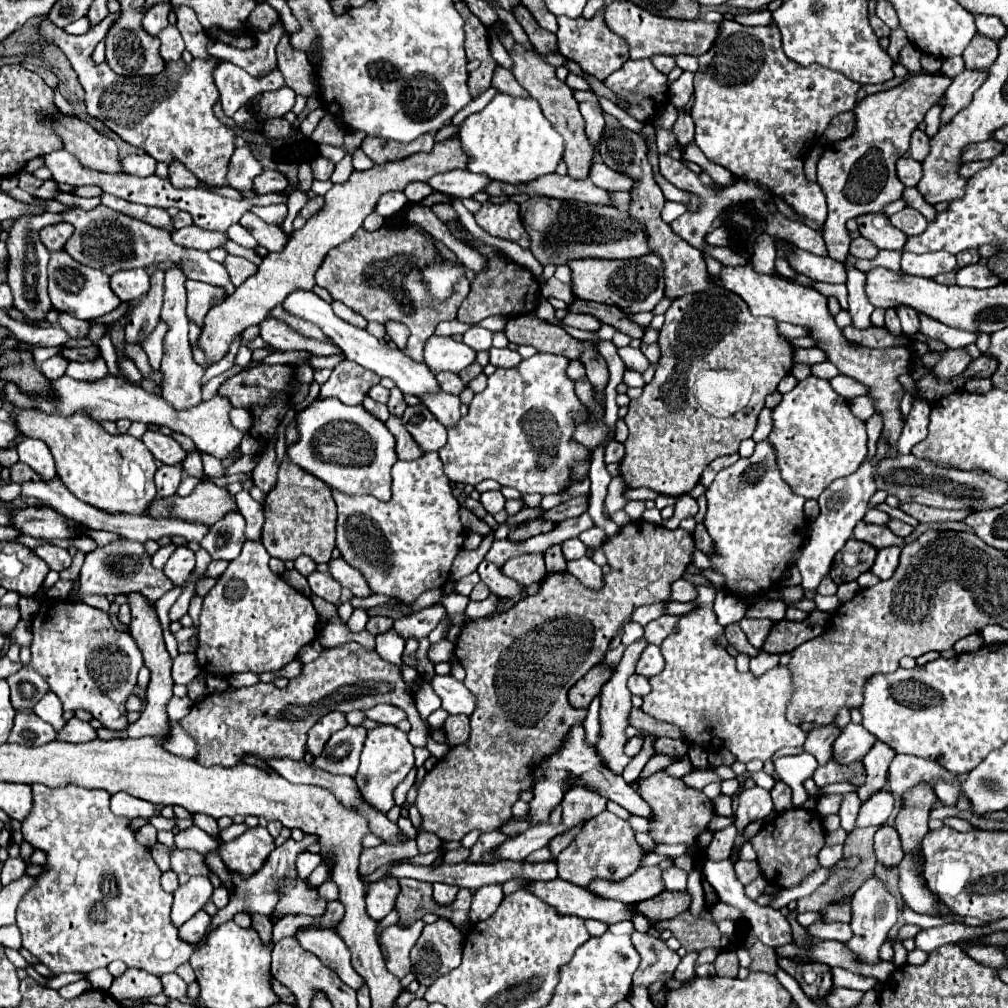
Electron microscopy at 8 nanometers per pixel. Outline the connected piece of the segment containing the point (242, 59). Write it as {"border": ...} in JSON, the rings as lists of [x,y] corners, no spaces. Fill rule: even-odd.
{"border":[[[278,20],[268,32],[256,34],[256,44],[250,50],[232,48],[224,42],[210,42],[208,50],[210,56],[220,60],[230,60],[252,76],[266,76],[276,68],[276,46],[284,34],[286,34],[284,22]]]}

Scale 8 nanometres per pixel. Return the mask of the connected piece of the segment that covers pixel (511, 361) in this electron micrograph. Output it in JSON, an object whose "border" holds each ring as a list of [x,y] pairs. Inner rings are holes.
{"border":[[[490,348],[490,364],[496,368],[512,368],[520,364],[520,354],[510,348]]]}

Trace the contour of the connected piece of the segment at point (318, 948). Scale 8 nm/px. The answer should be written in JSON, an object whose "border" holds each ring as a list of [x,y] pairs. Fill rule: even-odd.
{"border":[[[308,928],[308,930],[298,930],[294,934],[298,944],[316,954],[324,966],[332,968],[342,982],[346,982],[350,988],[358,990],[362,986],[362,978],[356,974],[356,970],[350,964],[350,950],[346,950],[346,944],[334,930],[320,930],[320,928]]]}

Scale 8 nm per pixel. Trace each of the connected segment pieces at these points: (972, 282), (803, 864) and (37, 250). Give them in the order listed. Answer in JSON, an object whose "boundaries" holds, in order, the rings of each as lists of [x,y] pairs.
{"boundaries":[[[[970,264],[956,270],[956,284],[970,286],[970,288],[992,288],[998,286],[1002,280],[996,278],[986,264]]],[[[792,808],[788,812],[780,812],[772,822],[766,822],[764,828],[752,838],[752,844],[758,852],[758,864],[762,876],[780,888],[790,888],[802,882],[804,876],[814,872],[818,864],[818,852],[824,846],[824,826],[816,812],[804,808]]],[[[24,214],[14,220],[8,232],[8,254],[10,254],[10,288],[14,290],[14,308],[26,314],[30,320],[44,320],[44,314],[52,308],[48,298],[48,260],[50,252],[40,240],[40,230],[48,224],[62,222],[60,214]]]]}

